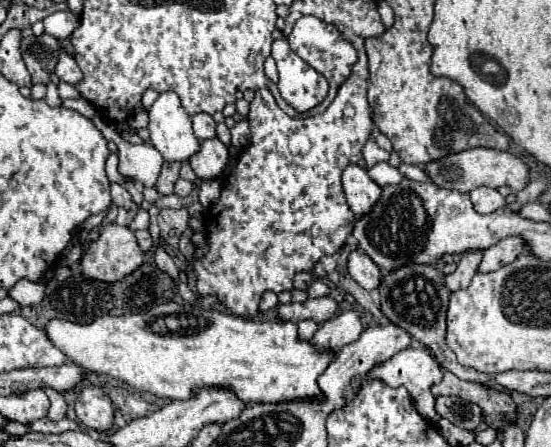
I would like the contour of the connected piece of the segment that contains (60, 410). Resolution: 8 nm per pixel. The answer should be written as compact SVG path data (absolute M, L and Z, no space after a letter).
M42 387L42 391L48 395L48 399L50 399L50 403L52 403L52 407L50 407L50 411L48 411L48 417L54 419L54 421L62 419L62 417L66 415L66 403L64 403L62 395L58 395L56 391L50 391L50 387Z

